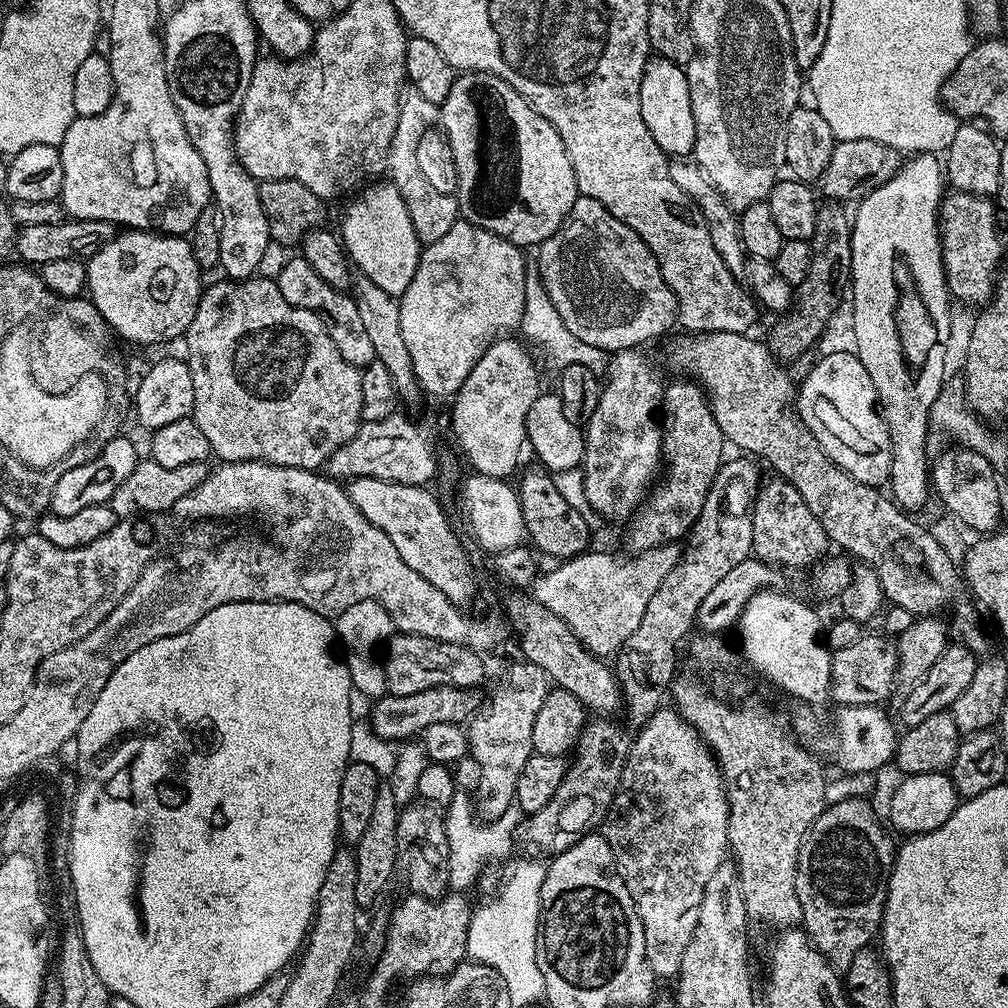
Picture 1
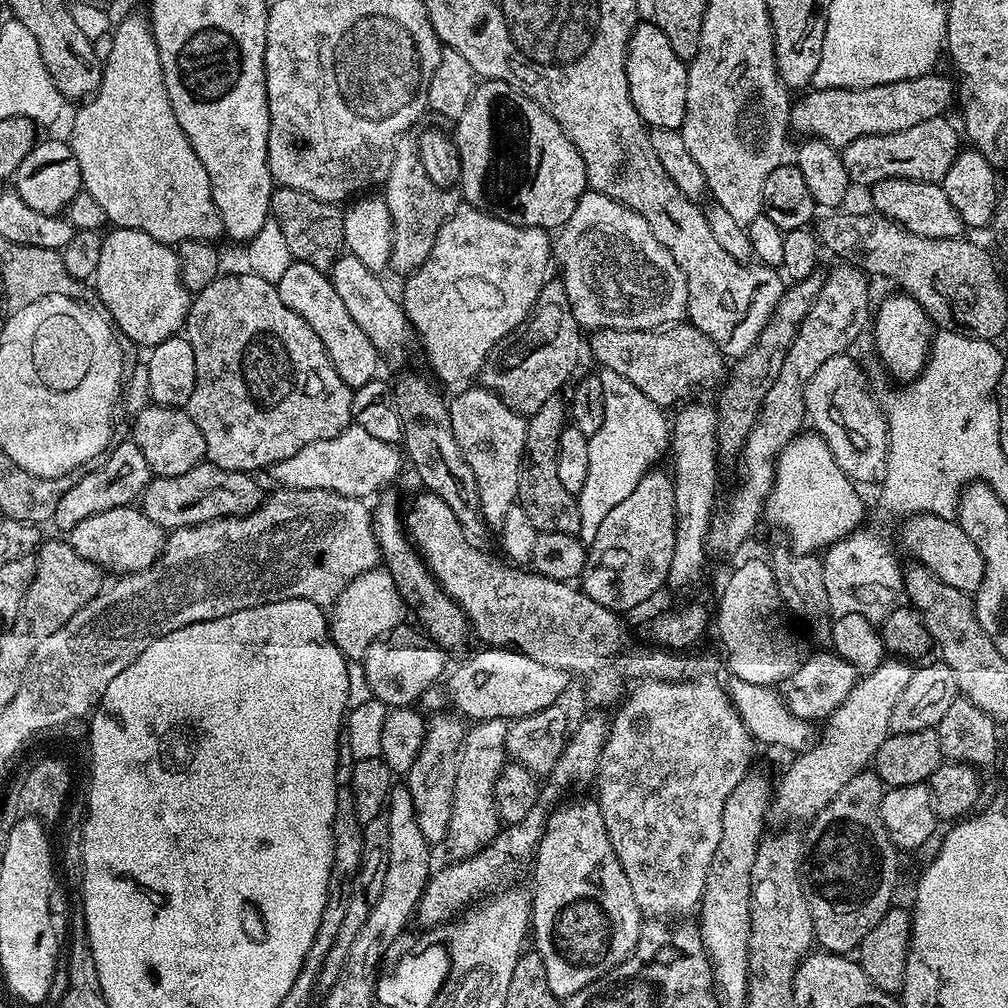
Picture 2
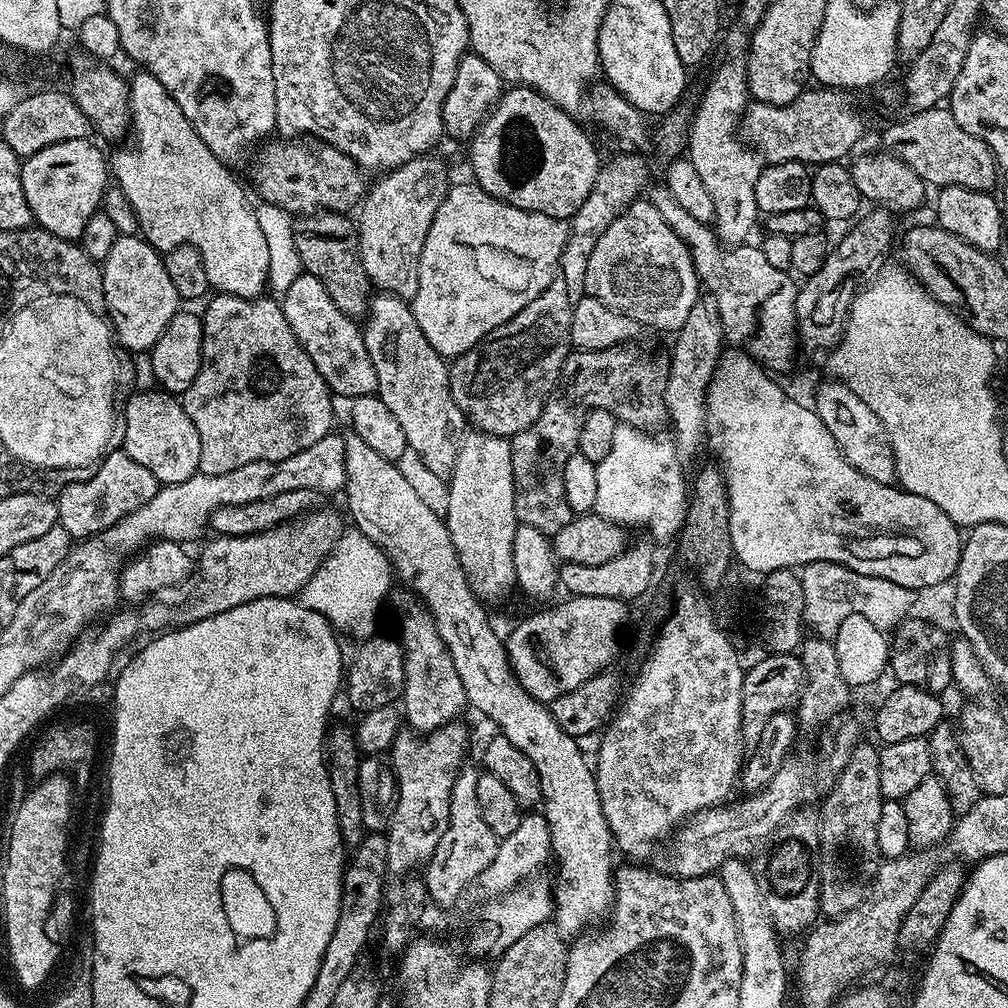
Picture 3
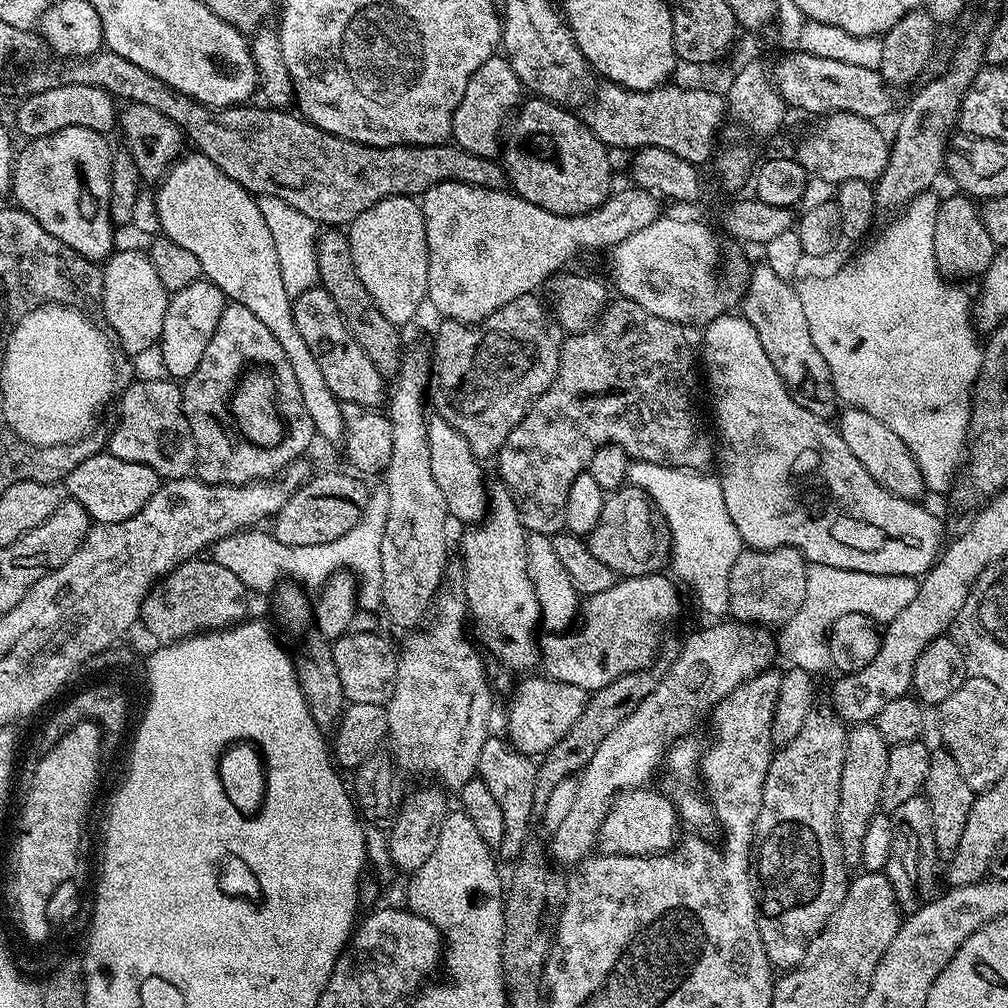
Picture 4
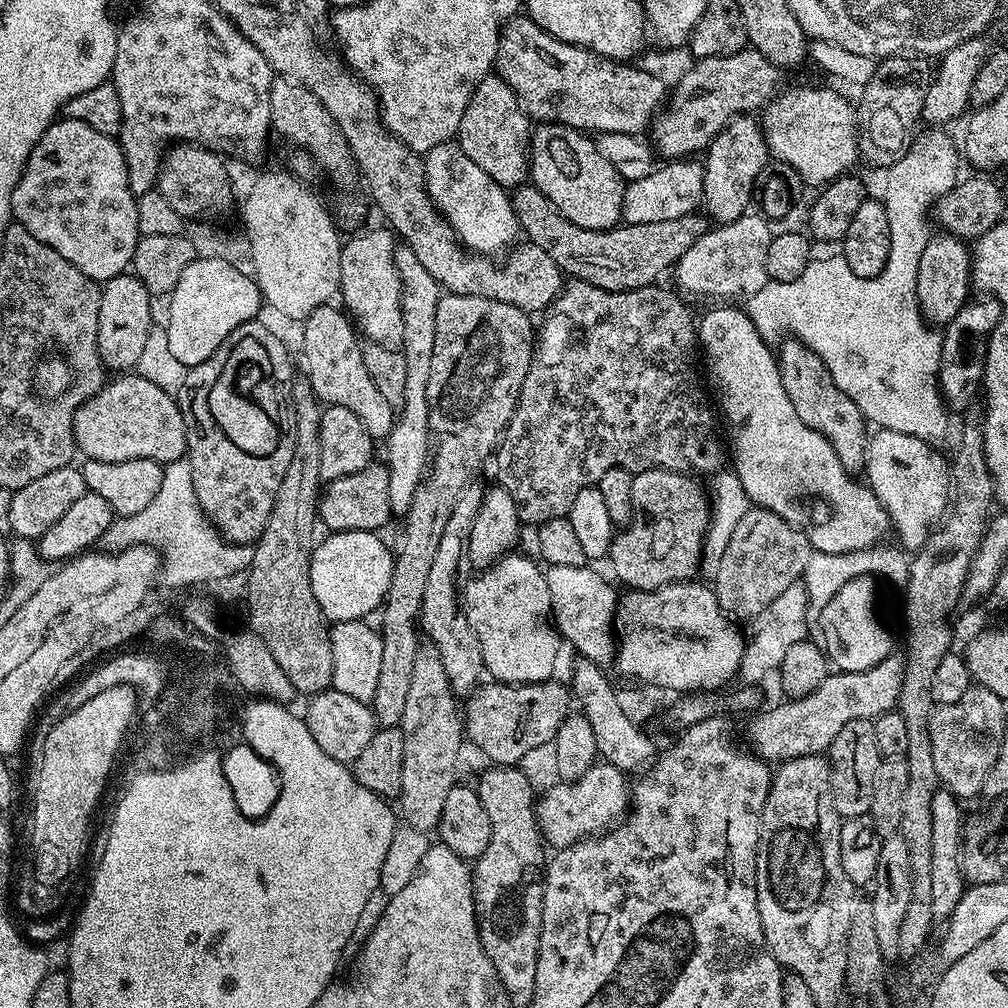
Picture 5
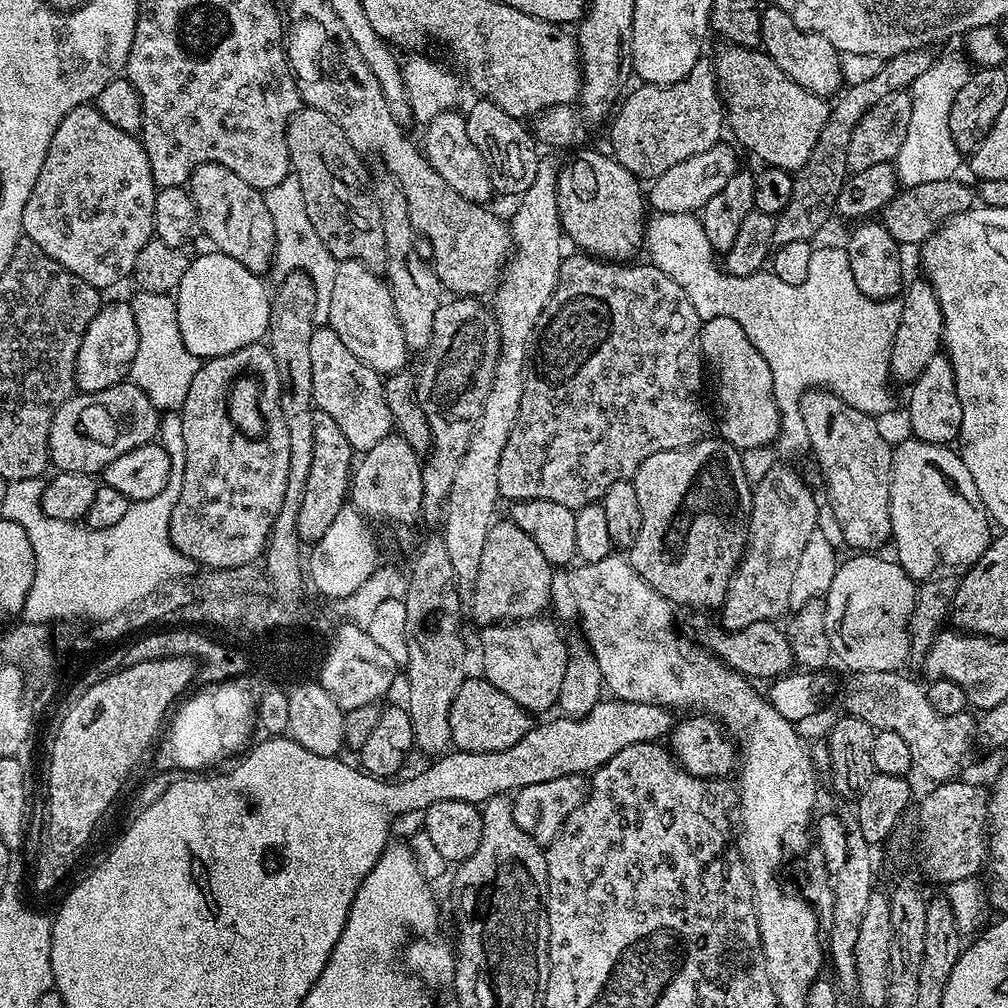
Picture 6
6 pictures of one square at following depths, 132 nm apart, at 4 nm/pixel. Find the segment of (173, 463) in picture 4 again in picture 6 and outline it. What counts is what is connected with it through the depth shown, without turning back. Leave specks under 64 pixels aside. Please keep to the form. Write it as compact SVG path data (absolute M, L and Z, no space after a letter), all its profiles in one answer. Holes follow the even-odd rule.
M131 382L115 384L97 392L74 394L56 411L50 422L48 458L51 467L61 472L103 473L104 467L114 462L114 458L122 458L122 454L138 446L153 443L160 431L160 419L161 413L150 402L150 398L146 398L146 394L142 394L140 387Z

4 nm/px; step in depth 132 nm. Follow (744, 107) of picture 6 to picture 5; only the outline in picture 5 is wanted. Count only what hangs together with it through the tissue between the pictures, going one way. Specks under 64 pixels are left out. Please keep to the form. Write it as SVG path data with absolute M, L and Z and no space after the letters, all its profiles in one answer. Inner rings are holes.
M792 88L772 97L762 108L762 131L768 154L794 166L805 185L823 186L845 175L858 164L856 108L832 88Z

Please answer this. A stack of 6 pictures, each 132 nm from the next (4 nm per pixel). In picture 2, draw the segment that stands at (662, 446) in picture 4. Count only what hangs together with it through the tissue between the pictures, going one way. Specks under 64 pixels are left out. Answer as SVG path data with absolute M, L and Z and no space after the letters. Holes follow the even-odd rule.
M559 395L551 396L533 416L527 417L528 433L524 450L526 458L520 463L518 474L518 507L526 510L526 518L534 522L537 532L557 532L577 535L579 530L579 502L577 497L558 478L558 442L566 426L566 404Z

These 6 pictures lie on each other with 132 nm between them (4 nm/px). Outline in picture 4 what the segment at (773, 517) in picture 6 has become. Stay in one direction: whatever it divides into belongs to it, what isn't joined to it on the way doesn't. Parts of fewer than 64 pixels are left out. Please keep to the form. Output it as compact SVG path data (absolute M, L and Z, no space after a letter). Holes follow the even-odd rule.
M797 548L744 550L730 570L729 613L733 621L753 626L783 626L806 598L809 563Z

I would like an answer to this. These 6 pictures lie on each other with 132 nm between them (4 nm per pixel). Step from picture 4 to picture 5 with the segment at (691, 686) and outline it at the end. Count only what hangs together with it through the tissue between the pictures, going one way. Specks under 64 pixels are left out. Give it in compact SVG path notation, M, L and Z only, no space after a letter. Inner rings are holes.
M803 583L791 584L766 606L762 614L751 617L749 628L746 628L746 643L744 645L744 657L740 663L739 679L745 685L756 686L768 675L775 673L779 669L782 658L786 658L790 646L798 646L808 635L808 591Z

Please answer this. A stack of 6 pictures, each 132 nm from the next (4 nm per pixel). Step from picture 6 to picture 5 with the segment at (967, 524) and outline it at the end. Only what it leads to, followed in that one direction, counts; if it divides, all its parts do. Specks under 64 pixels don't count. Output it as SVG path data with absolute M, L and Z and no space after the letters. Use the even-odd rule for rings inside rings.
M881 428L873 431L868 438L868 449L862 469L866 483L872 493L882 502L888 512L894 536L905 549L919 550L928 540L930 527L928 520L943 517L950 508L952 478L950 464L935 452L927 440L919 440L910 434L898 434L894 430Z

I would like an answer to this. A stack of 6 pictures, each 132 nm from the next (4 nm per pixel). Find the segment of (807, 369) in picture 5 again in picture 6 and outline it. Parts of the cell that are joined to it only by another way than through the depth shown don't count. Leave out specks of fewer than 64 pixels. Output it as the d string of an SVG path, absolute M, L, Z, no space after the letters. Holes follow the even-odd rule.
M809 388L800 399L802 422L806 426L808 447L816 455L824 484L828 487L828 504L840 527L840 536L857 553L875 553L892 538L890 526L890 478L892 449L873 417L854 410L833 392Z

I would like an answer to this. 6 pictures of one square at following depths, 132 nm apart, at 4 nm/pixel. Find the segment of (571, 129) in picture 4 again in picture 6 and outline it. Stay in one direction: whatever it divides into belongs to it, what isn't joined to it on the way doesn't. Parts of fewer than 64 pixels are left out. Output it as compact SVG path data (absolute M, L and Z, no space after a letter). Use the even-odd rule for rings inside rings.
M580 152L572 156L557 171L558 178L558 210L560 211L560 227L563 235L577 244L581 253L604 262L628 262L636 251L641 251L646 240L646 196L640 187L641 181L630 174L611 155L603 156L600 152Z

